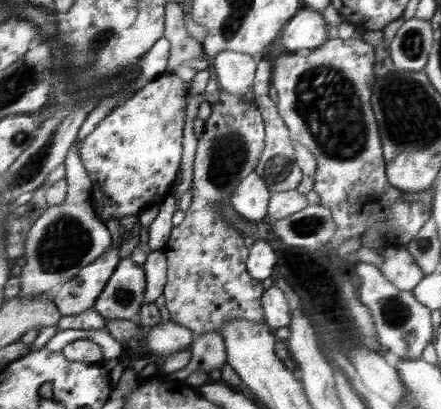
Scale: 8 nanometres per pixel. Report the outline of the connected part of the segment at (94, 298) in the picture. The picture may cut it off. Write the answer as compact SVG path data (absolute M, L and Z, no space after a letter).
M120 246L111 248L84 268L81 276L61 285L53 299L61 315L79 315L94 308L121 261Z

